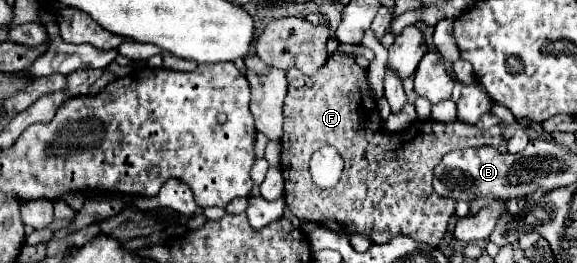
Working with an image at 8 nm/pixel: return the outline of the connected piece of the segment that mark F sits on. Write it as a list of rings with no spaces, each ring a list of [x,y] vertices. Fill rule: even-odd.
[[[331,53],[327,63],[315,75],[303,75],[301,71],[287,69],[287,97],[283,103],[283,151],[281,151],[281,171],[285,177],[285,203],[291,213],[301,221],[311,221],[327,227],[329,231],[337,231],[339,235],[365,235],[373,243],[389,243],[389,239],[397,235],[409,235],[417,243],[437,247],[443,239],[449,219],[455,211],[455,199],[445,199],[433,191],[433,167],[441,161],[441,157],[453,149],[467,147],[499,147],[501,143],[501,127],[495,125],[491,129],[477,129],[475,125],[463,123],[459,119],[449,123],[439,123],[433,119],[417,119],[413,125],[403,129],[401,133],[389,133],[379,115],[377,99],[371,93],[367,81],[367,69],[355,63],[355,57],[345,53]],[[333,145],[339,153],[343,153],[345,169],[337,185],[327,193],[327,199],[321,189],[311,181],[309,159],[311,155],[325,147]]]

